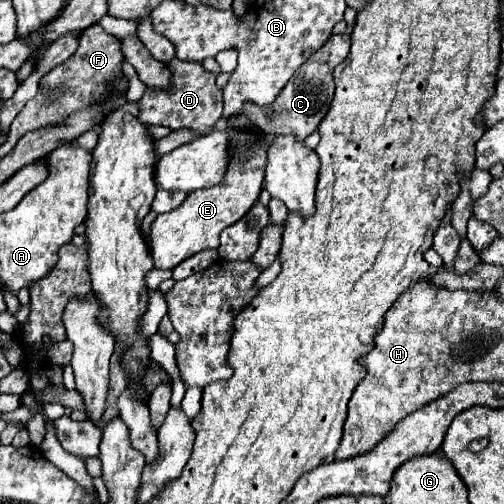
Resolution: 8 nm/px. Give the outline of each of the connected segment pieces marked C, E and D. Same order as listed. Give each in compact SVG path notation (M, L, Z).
M341 34L341 36L331 36L317 52L313 52L307 62L303 62L297 72L293 74L293 78L285 84L285 88L277 94L275 102L265 110L265 106L257 106L257 104L243 104L243 114L253 120L253 124L257 124L263 132L269 134L295 134L295 138L305 140L309 134L313 134L319 126L319 122L323 120L323 116L329 110L329 104L333 100L333 68L339 66L349 54L349 34Z
M231 130L229 132L229 162L231 162L231 174L223 178L221 184L211 186L207 190L195 190L191 192L183 204L167 214L159 214L151 228L151 256L155 262L155 268L175 268L185 258L219 246L219 234L227 226L241 220L253 204L259 200L261 184L265 176L265 164L267 164L267 148L271 142L261 130Z
M173 60L169 64L169 70L173 74L171 82L173 86L169 90L151 90L147 88L143 98L139 100L139 120L143 124L161 124L161 126L169 126L171 130L177 128L191 128L195 132L207 134L211 130L211 126L219 120L221 112L223 112L223 98L221 98L221 90L215 86L215 74L207 72L199 62L181 62L181 60Z

